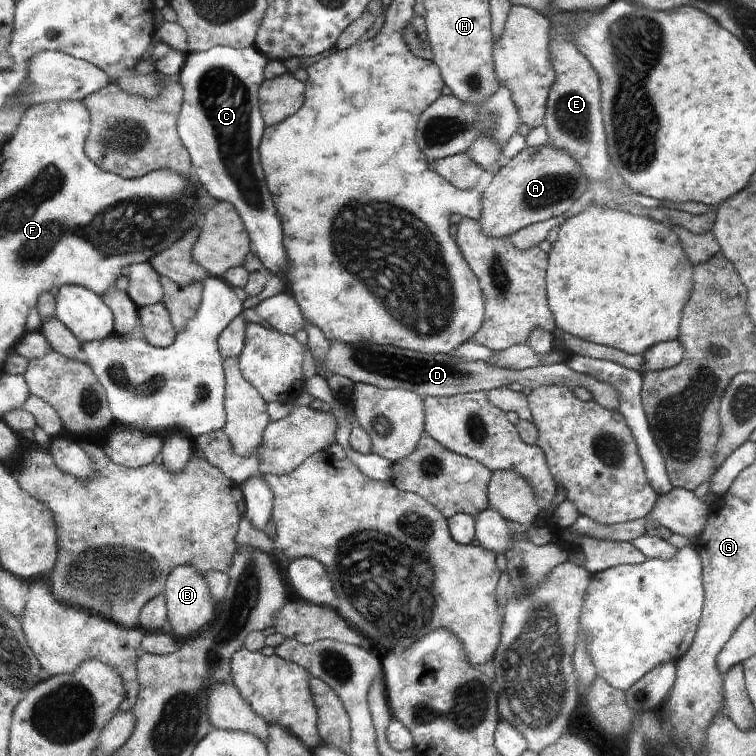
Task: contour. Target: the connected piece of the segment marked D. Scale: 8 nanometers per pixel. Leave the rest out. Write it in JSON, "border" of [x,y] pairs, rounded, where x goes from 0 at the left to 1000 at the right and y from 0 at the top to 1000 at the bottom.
{"border":[[[435,450],[438,458],[431,471],[418,475],[419,495],[430,500],[435,495],[452,496],[468,507],[484,507],[501,515],[540,515],[557,525],[594,525],[608,520],[649,517],[685,505],[698,513],[725,509],[751,509],[755,515],[772,511],[784,521],[784,529],[799,540],[816,541],[820,534],[819,516],[806,505],[759,492],[749,479],[714,483],[697,488],[673,488],[652,483],[646,478],[615,478],[595,467],[563,468],[541,464],[519,456],[500,456],[484,450],[474,454],[450,454]]]}

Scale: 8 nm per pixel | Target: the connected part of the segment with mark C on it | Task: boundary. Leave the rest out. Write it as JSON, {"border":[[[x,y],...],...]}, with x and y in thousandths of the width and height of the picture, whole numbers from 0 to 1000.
{"border":[[[286,60],[274,67],[246,71],[237,107],[242,112],[241,151],[237,153],[235,176],[251,202],[259,233],[275,257],[288,266],[308,270],[332,312],[333,331],[341,336],[349,352],[372,370],[380,362],[380,343],[373,312],[373,292],[368,272],[353,247],[352,230],[343,210],[343,190],[348,185],[352,165],[348,160],[343,122],[352,106],[353,77],[336,60],[311,65]]]}

